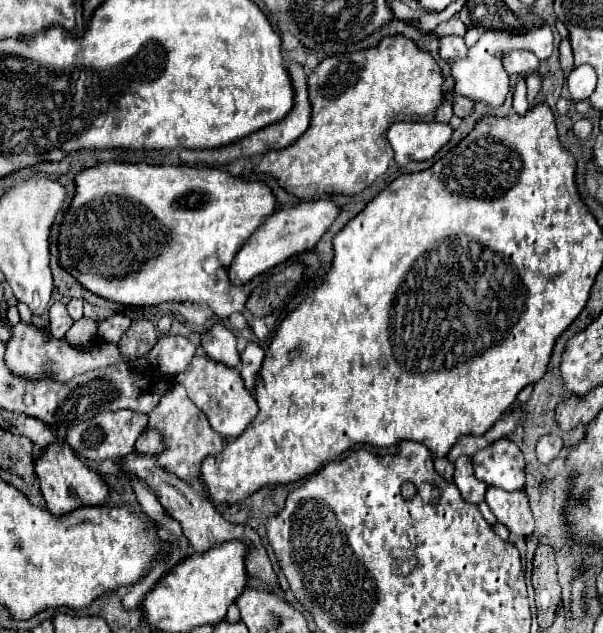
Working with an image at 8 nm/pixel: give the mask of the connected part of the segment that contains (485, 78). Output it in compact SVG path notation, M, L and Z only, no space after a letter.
M550 26L534 28L526 34L508 34L508 32L498 32L498 30L484 32L478 38L478 42L472 48L468 48L466 58L450 62L450 76L456 82L454 90L460 96L468 96L470 100L484 100L490 106L502 106L510 88L510 76L502 66L502 52L522 48L522 50L532 50L540 60L548 60L552 54L552 40L554 38L552 38Z

